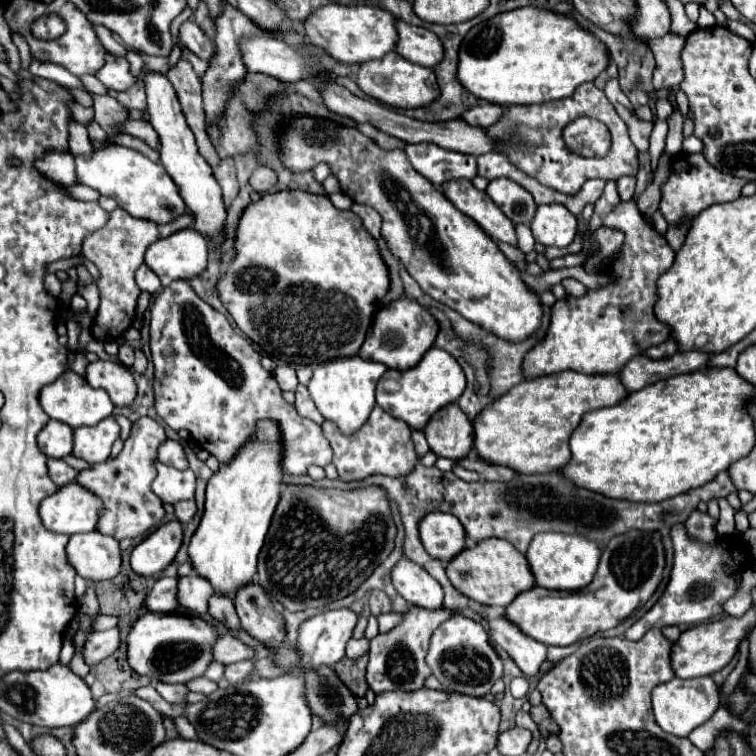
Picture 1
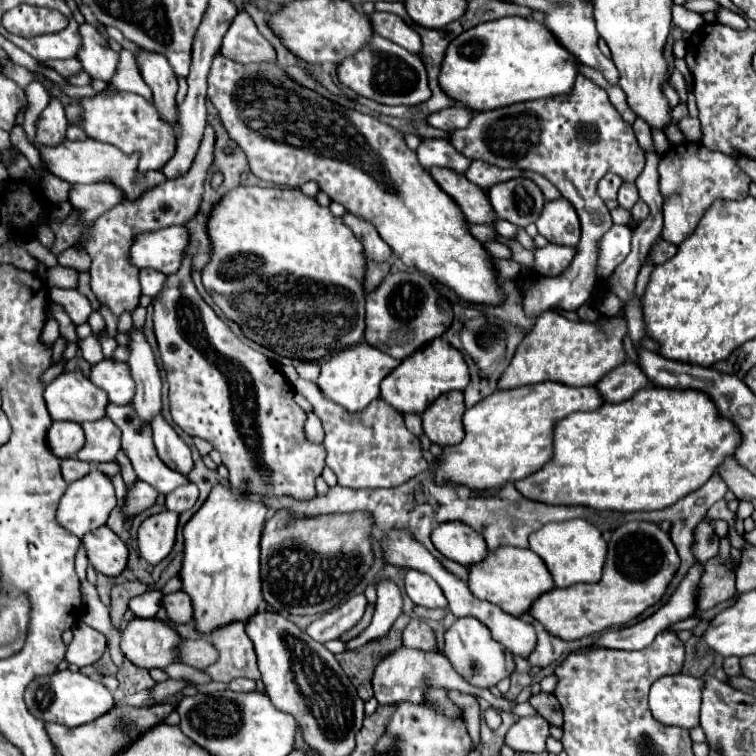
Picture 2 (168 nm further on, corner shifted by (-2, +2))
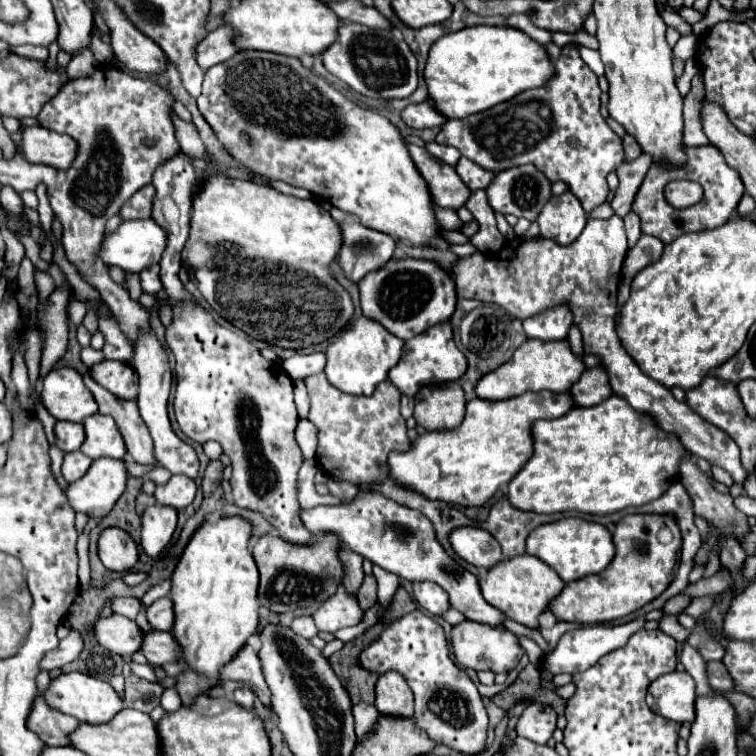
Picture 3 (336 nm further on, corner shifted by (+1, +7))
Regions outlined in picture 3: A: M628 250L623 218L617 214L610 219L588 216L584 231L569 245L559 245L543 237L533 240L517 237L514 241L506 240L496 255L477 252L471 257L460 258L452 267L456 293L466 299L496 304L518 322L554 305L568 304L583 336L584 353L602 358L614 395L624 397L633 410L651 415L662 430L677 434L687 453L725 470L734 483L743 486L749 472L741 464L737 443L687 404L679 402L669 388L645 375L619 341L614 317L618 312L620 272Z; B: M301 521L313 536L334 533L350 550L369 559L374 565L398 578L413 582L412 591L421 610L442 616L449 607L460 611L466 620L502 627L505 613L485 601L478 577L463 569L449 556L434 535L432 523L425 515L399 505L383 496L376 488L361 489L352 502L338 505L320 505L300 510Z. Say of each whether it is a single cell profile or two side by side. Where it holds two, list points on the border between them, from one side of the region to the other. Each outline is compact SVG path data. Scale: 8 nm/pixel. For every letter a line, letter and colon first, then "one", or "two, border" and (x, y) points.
A: one
B: two, border (413, 582), (420, 580), (435, 582), (445, 592), (450, 606)

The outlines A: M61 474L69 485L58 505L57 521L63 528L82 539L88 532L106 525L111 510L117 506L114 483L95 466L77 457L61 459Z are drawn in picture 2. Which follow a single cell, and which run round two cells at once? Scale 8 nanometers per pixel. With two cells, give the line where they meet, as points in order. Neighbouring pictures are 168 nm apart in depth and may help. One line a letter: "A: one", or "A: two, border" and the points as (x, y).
A: two, border (94, 466), (83, 476), (69, 483)

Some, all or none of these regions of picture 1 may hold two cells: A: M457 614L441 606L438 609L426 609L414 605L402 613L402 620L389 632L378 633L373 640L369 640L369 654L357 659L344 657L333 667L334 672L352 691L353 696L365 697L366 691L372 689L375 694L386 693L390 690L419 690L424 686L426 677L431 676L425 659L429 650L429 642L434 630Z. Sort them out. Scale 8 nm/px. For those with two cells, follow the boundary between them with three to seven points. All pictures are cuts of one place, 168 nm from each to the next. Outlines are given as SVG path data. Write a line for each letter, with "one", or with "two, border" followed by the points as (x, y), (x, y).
A: two, border (368, 654), (364, 675), (366, 685), (369, 688)

